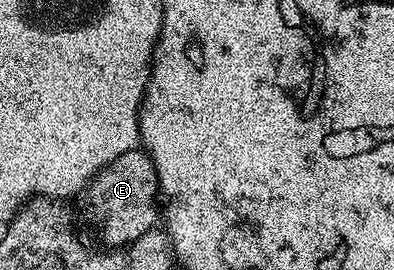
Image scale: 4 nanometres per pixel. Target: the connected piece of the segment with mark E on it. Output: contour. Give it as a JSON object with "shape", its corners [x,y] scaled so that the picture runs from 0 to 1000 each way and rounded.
{"shape":[[[340,556],[292,585],[266,622],[254,622],[239,637],[236,663],[216,685],[211,730],[226,752],[226,770],[236,781],[236,815],[256,830],[259,907],[287,926],[307,926],[343,896],[363,867],[373,867],[386,844],[404,830],[404,700],[398,693],[398,633],[388,611],[388,589],[365,556]]]}

